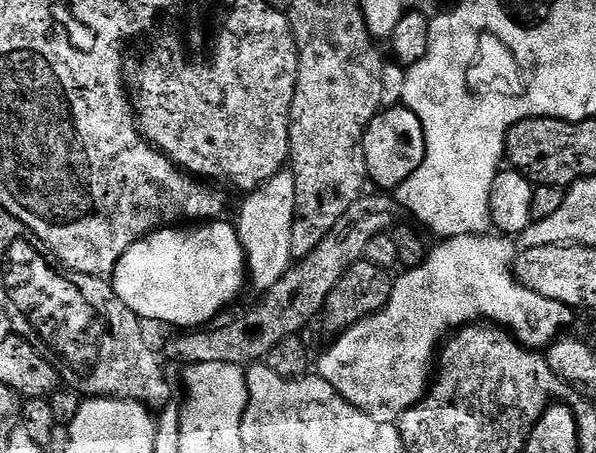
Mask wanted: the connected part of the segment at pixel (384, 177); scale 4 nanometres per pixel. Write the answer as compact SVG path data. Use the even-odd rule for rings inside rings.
M402 103L394 108L380 109L379 114L369 123L369 127L365 131L363 150L365 151L365 163L370 184L379 191L398 190L399 185L405 183L405 179L409 179L409 175L413 175L413 171L417 171L417 167L421 167L421 163L425 159L427 148L425 147L425 131L421 127L421 119L417 119L417 115L413 115L413 111L409 111L407 106Z

